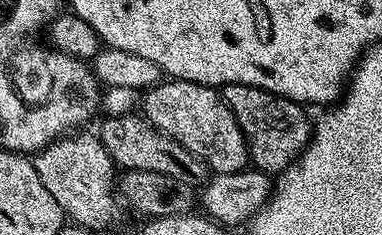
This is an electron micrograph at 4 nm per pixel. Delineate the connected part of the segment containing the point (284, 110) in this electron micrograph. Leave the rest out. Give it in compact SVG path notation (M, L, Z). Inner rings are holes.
M226 83L220 88L221 99L235 113L239 129L249 150L250 164L256 170L273 177L290 167L294 159L305 150L311 134L311 119L305 116L306 108L292 103L281 95L242 83Z

